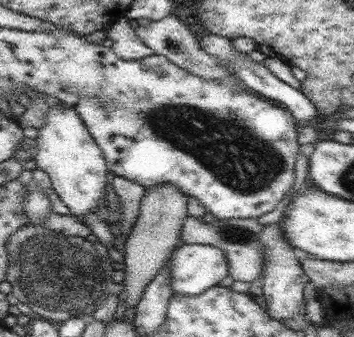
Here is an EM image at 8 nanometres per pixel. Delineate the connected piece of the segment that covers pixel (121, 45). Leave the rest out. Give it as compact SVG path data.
M129 17L119 19L108 30L109 37L115 42L113 46L125 60L139 60L156 53L155 49L139 37L137 29L131 26Z

